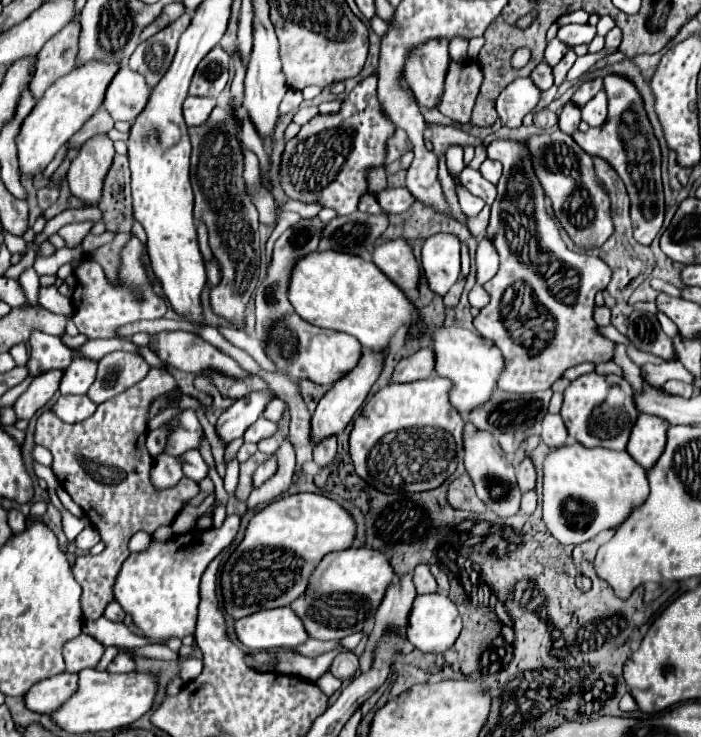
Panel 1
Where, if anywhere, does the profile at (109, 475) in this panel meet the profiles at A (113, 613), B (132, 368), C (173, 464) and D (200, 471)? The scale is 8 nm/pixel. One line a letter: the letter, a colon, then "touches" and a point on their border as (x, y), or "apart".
A: touches (106, 606)
B: touches (128, 388)
C: touches (160, 488)
D: touches (191, 479)

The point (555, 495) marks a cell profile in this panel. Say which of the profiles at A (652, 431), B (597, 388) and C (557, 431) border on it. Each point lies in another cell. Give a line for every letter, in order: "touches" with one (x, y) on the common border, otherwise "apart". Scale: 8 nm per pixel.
A: touches (636, 461)
B: touches (597, 446)
C: touches (562, 445)

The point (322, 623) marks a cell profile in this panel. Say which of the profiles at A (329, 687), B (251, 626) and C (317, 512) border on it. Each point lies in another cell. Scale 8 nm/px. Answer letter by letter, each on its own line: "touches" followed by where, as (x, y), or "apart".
A: apart
B: touches (300, 619)
C: touches (315, 569)

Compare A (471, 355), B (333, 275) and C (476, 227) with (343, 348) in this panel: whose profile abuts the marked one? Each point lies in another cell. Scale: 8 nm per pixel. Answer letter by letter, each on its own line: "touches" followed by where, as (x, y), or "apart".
A: apart
B: touches (328, 328)
C: apart

